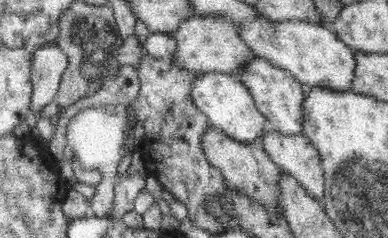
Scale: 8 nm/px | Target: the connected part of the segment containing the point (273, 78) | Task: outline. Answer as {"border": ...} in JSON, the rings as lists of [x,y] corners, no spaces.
{"border":[[[261,58],[248,61],[237,73],[238,80],[246,86],[254,98],[254,104],[266,120],[268,128],[288,135],[300,133],[303,128],[303,99],[306,88],[289,72],[272,66]]]}

